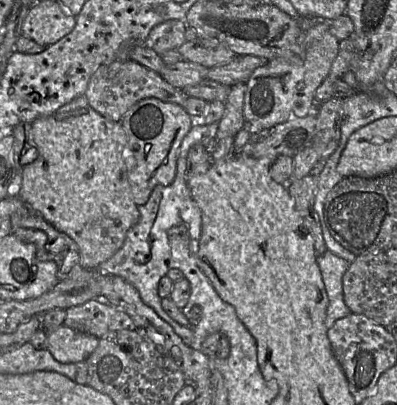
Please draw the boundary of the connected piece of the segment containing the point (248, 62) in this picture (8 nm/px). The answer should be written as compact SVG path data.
M236 55L234 59L224 65L209 68L207 78L230 87L246 83L252 73L266 62L253 55Z

